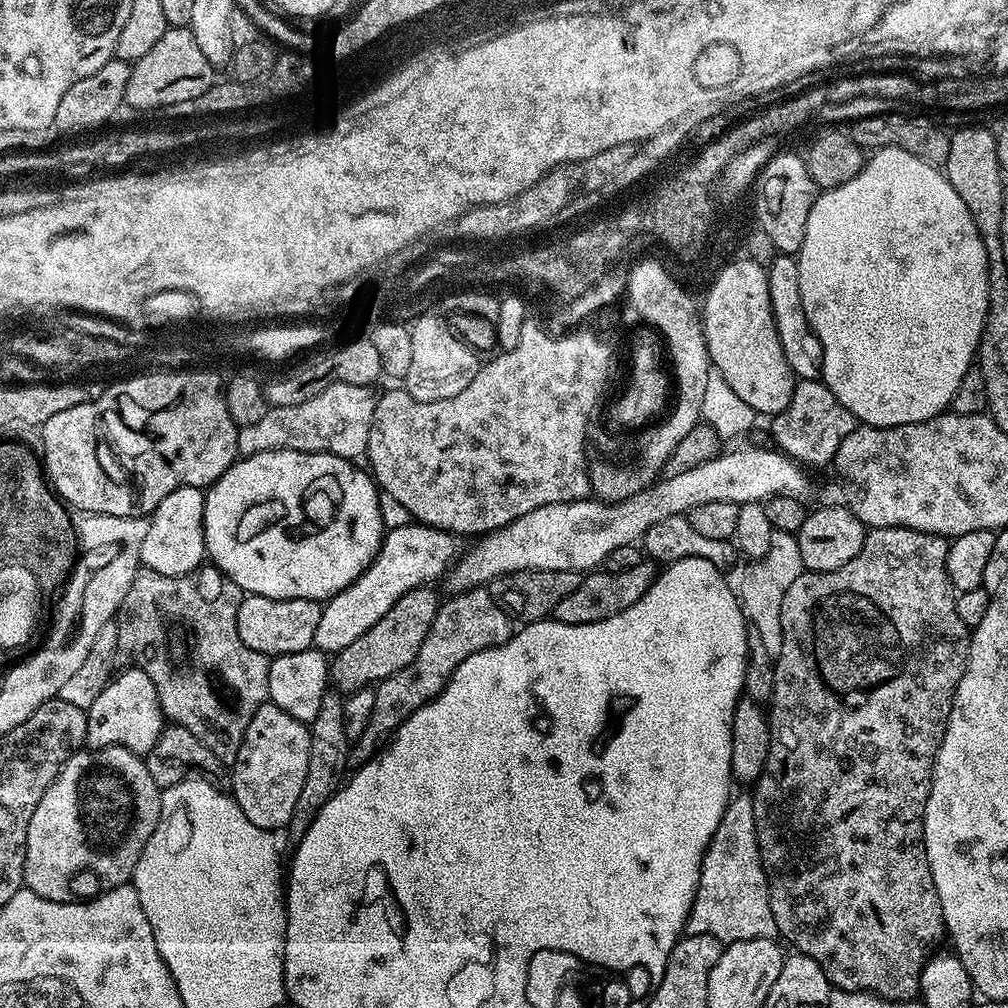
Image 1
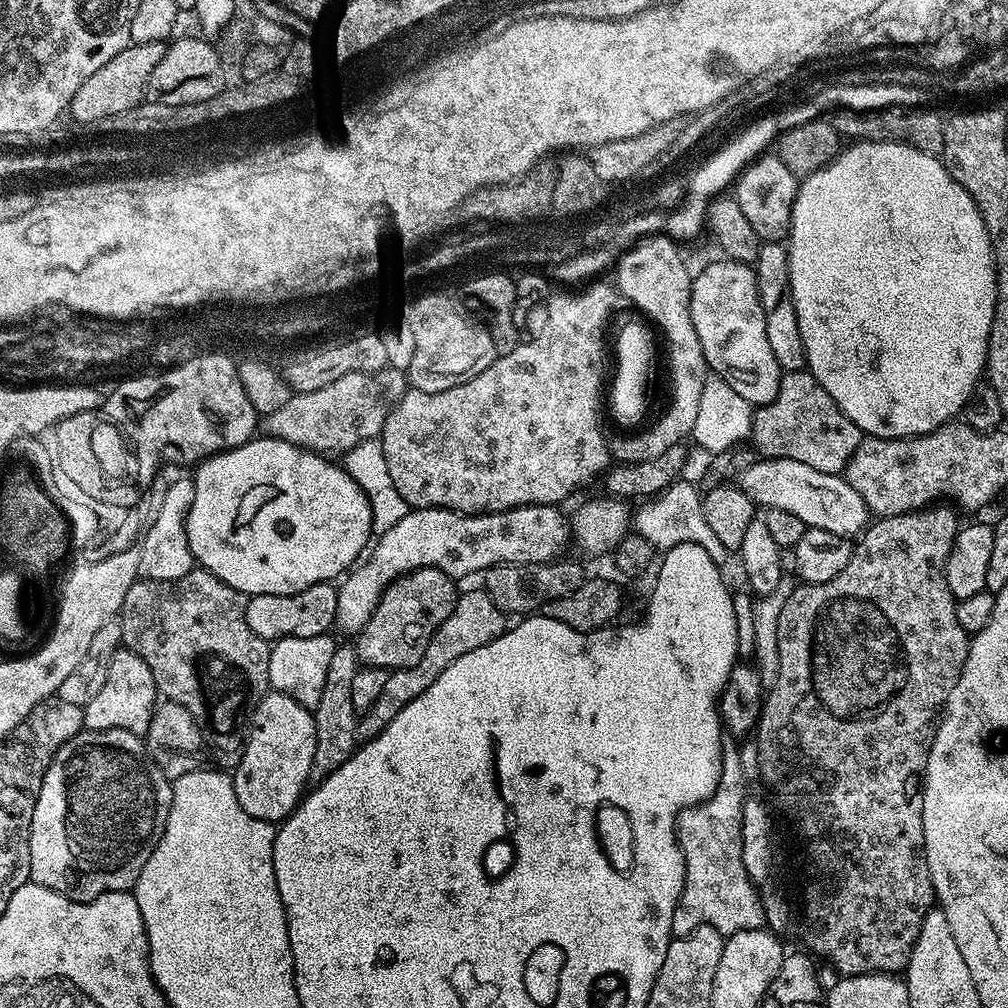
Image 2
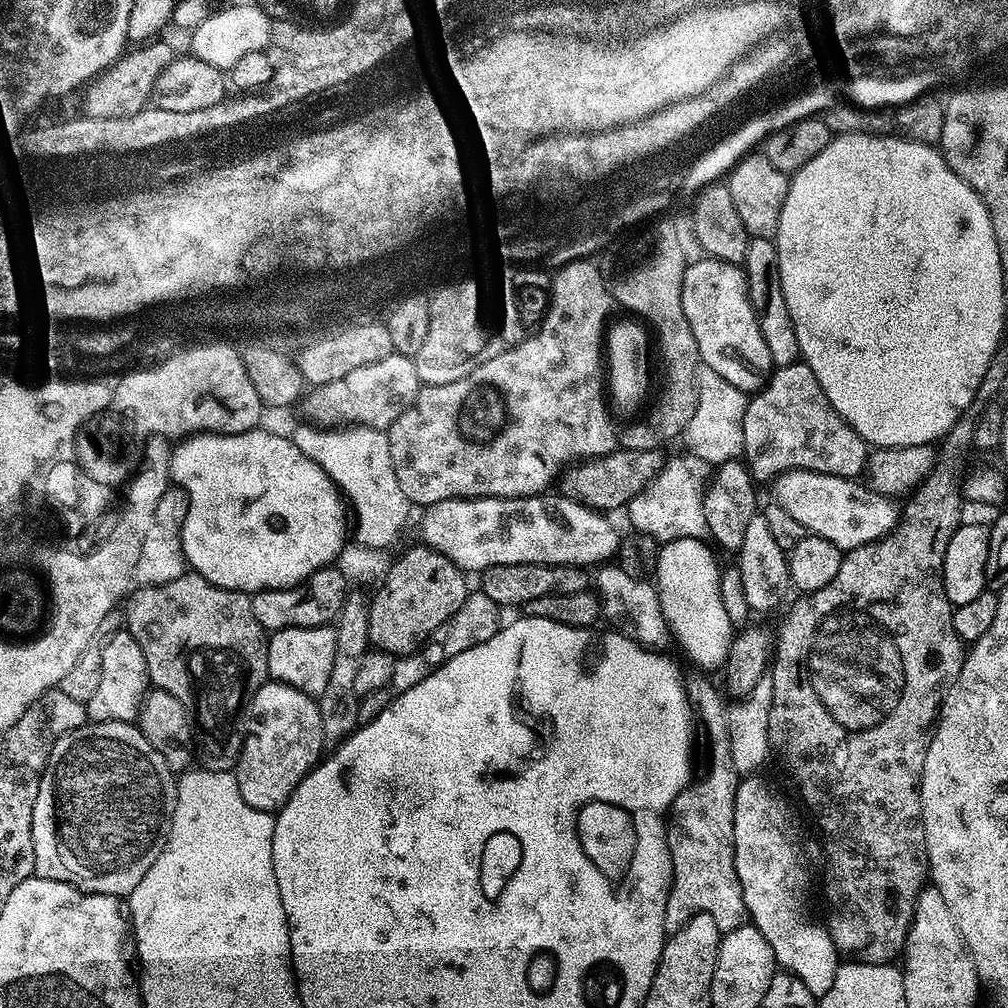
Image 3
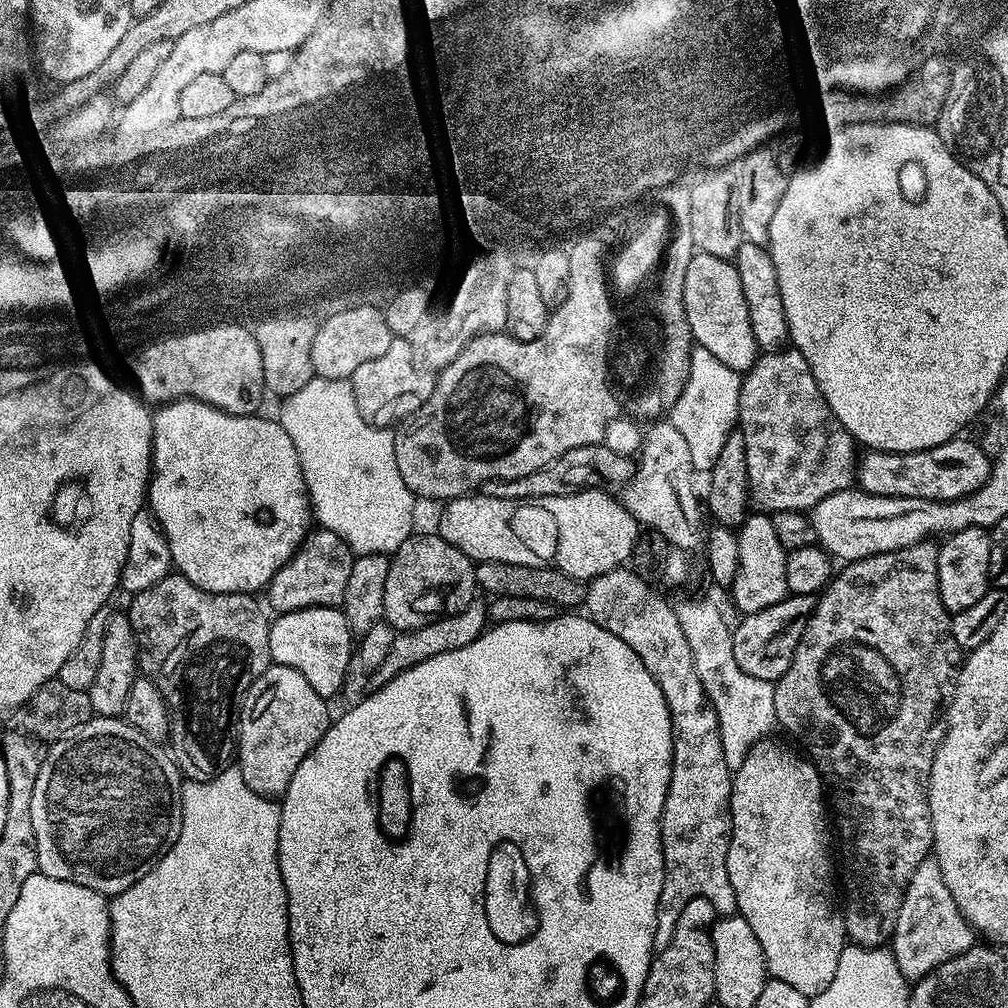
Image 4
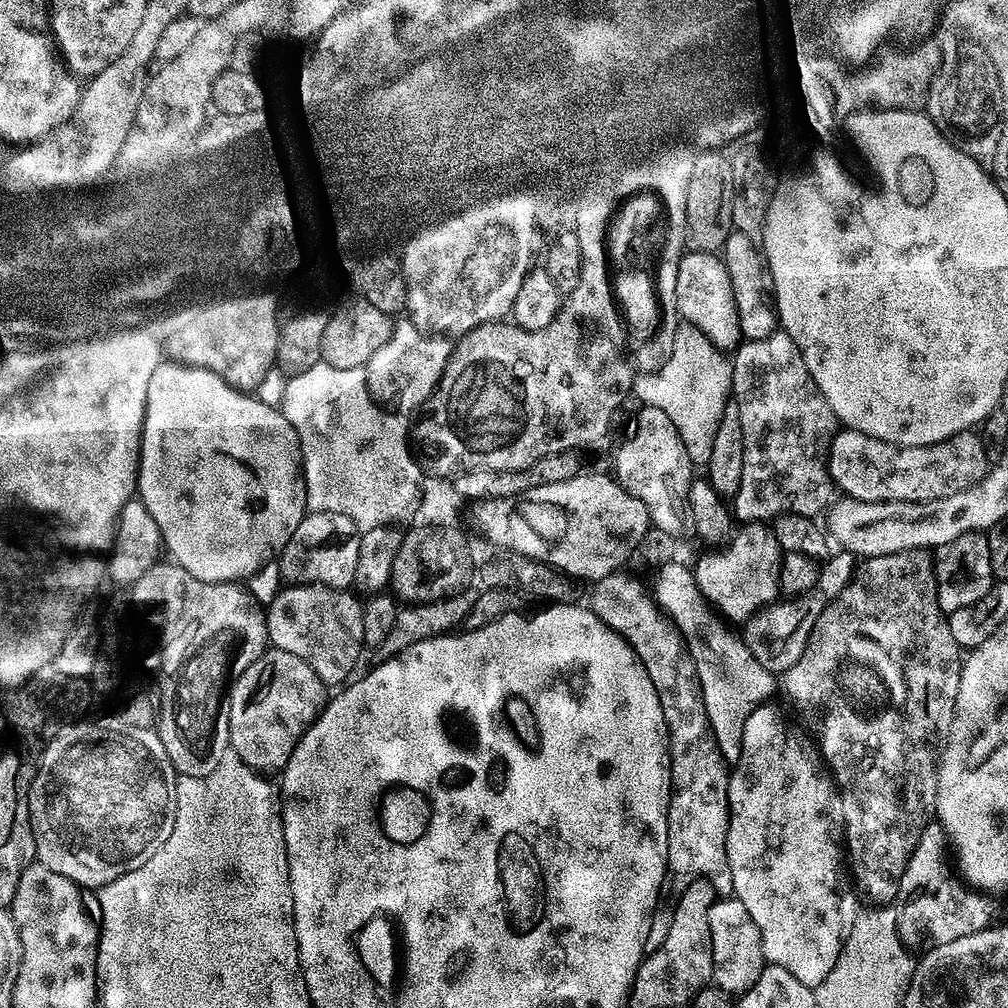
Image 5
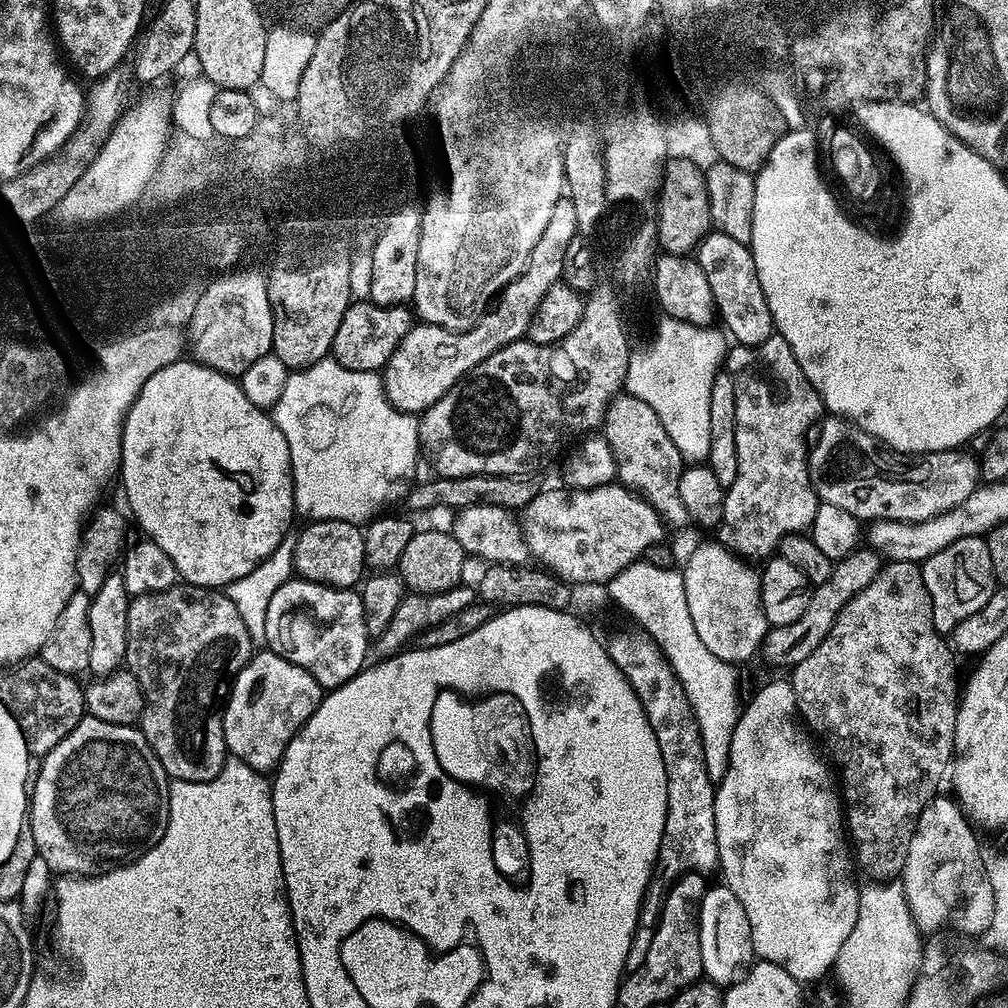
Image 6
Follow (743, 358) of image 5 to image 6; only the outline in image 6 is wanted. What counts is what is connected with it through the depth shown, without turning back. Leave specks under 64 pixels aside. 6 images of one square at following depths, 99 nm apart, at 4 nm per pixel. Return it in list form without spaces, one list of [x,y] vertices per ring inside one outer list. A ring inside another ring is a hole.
[[[773,334],[766,338],[766,342],[753,348],[733,347],[726,357],[726,368],[736,377],[734,414],[738,478],[734,478],[734,482],[724,494],[724,519],[718,525],[718,540],[737,558],[743,558],[748,562],[764,562],[779,549],[787,536],[807,533],[816,517],[818,501],[808,474],[808,439],[814,425],[821,419],[825,406],[820,400],[818,390],[814,390],[806,374],[802,374],[802,366],[798,366],[794,350],[790,350],[786,338],[778,334]]]

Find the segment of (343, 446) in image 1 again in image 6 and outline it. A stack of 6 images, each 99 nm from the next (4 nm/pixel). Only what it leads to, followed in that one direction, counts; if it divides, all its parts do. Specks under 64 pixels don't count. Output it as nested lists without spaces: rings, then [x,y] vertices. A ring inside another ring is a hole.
[[[423,322],[413,323],[406,338],[382,369],[384,392],[388,395],[388,401],[399,412],[413,414],[422,414],[427,408],[434,406],[434,402],[438,402],[442,394],[449,392],[469,373],[464,369],[468,360],[464,360],[464,352],[460,349],[464,340],[468,340],[465,332],[452,332],[449,328]]]

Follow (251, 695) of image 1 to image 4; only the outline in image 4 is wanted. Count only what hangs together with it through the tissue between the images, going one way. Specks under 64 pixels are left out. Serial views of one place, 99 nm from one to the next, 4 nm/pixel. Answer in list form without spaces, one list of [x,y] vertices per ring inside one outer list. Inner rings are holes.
[[[169,574],[162,578],[162,582],[154,582],[150,590],[142,590],[131,597],[132,605],[126,608],[126,614],[130,618],[130,626],[134,626],[141,650],[138,657],[139,671],[152,680],[154,686],[158,686],[167,704],[176,704],[176,700],[180,700],[180,696],[176,696],[176,672],[180,672],[180,660],[184,660],[184,656],[188,656],[196,644],[204,644],[204,640],[212,640],[212,636],[236,636],[236,640],[244,640],[244,644],[256,652],[256,660],[271,661],[268,633],[270,620],[264,617],[265,609],[262,604],[260,609],[256,599],[255,595],[246,592],[207,592],[179,574]]]

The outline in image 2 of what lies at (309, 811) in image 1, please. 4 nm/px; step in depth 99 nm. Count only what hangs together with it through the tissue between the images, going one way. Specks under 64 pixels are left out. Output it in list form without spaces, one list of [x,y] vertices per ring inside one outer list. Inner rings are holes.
[[[341,643],[334,650],[334,658],[330,658],[330,670],[326,670],[326,687],[322,689],[322,698],[318,698],[318,706],[314,709],[316,717],[316,741],[314,742],[314,762],[311,779],[324,780],[342,762],[352,757],[358,747],[356,739],[356,721],[358,713],[354,702],[350,702],[354,674],[358,667],[355,647],[351,643]]]

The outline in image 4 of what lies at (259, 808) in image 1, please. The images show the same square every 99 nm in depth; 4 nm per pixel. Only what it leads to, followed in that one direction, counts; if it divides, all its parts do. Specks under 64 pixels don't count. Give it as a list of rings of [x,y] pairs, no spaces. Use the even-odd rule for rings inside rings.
[[[269,663],[268,668],[244,693],[238,708],[238,767],[250,790],[269,798],[283,797],[290,786],[290,778],[294,778],[294,770],[298,770],[302,758],[306,758],[306,754],[310,754],[310,750],[314,750],[316,743],[324,736],[324,731],[330,723],[328,707],[329,701],[322,699],[312,689],[310,682],[306,682],[306,678],[298,674],[298,670]]]

